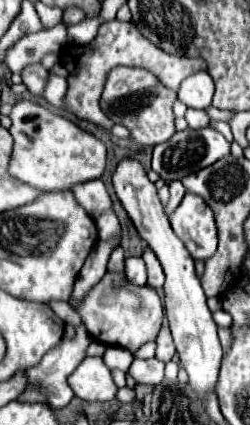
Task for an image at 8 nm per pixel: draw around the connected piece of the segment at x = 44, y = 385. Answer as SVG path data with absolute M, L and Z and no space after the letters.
M84 325L76 327L76 335L72 339L62 339L56 349L50 349L40 365L28 369L28 387L36 387L50 399L52 409L64 409L74 393L66 383L68 375L82 363L86 357L86 349L94 339L86 331Z

